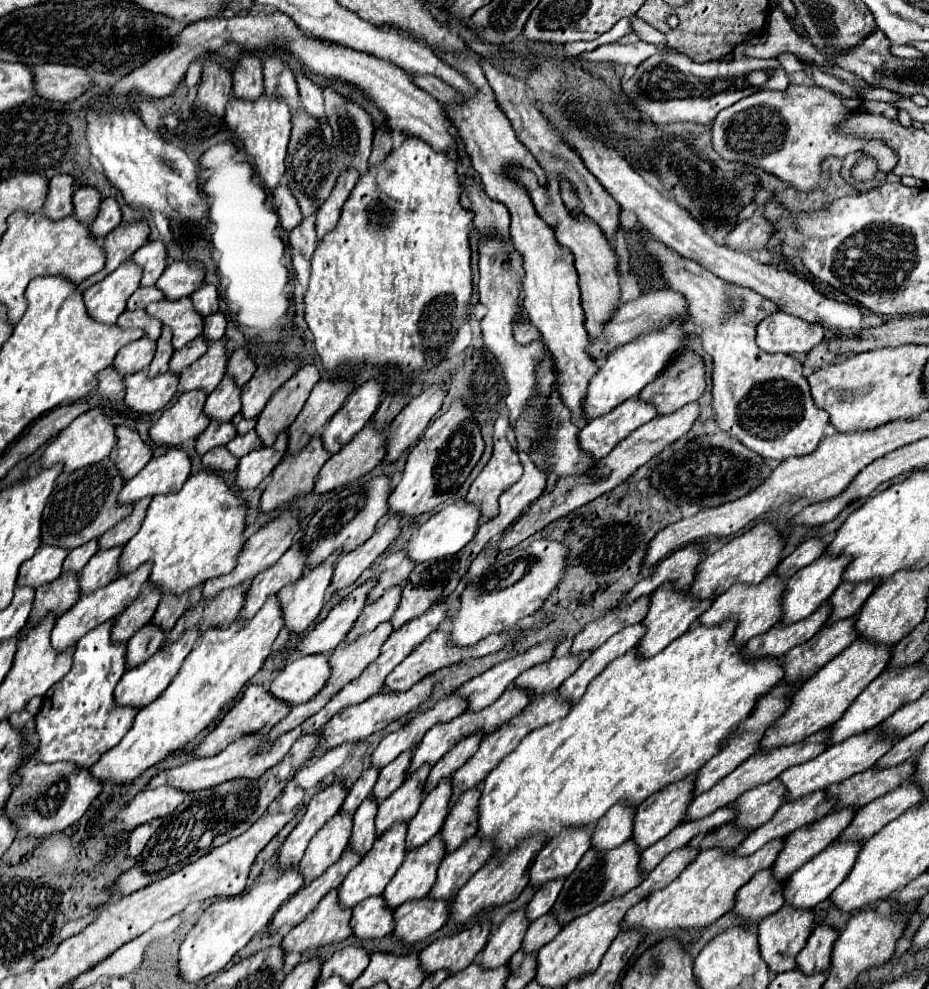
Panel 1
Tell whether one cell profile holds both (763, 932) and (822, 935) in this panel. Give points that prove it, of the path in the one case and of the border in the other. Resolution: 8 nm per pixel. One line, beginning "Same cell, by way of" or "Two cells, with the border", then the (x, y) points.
Two cells, with the border (796, 969), (797, 954), (799, 954), (799, 952), (801, 952), (801, 950), (805, 947), (805, 944), (807, 943), (809, 936), (811, 936), (814, 927)

